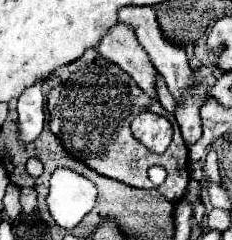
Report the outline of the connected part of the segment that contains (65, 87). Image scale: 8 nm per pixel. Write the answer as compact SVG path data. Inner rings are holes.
M77 58L77 62L69 62L69 66L59 66L53 76L57 76L61 84L47 94L47 108L51 116L49 126L73 158L81 160L103 176L121 180L129 186L157 188L173 204L183 198L191 176L189 150L173 114L169 114L155 98L147 98L147 94L133 82L133 78L113 62L85 62L83 58ZM141 110L157 112L173 124L173 142L163 154L151 152L131 134L129 124ZM153 164L159 164L167 170L167 178L161 186L153 186L153 182L147 178L147 170Z

